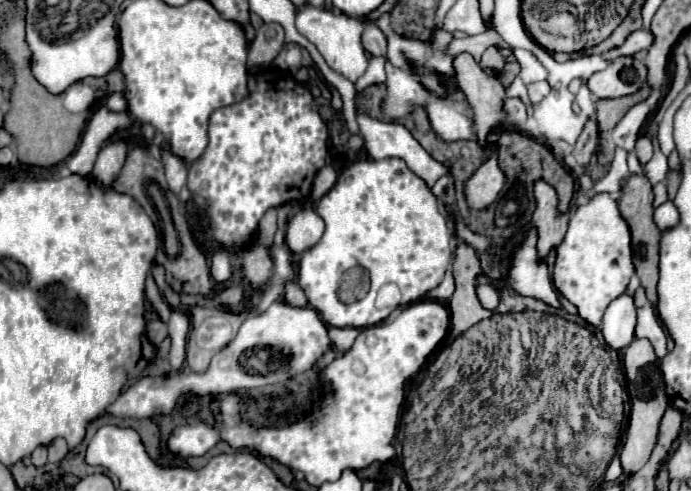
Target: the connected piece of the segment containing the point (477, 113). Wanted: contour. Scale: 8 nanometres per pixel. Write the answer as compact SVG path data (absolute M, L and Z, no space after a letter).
M461 52L453 58L453 70L455 70L455 80L461 88L461 92L465 94L467 104L473 111L473 126L475 126L475 134L477 134L477 142L480 145L485 145L486 136L489 130L493 128L493 124L497 122L505 122L507 112L505 112L505 88L501 86L501 82L495 76L489 76L481 70L481 66L475 64L473 56L467 52Z

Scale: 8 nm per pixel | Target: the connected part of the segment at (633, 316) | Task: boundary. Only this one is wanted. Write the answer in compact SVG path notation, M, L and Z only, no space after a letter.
M623 292L605 310L601 328L605 342L615 350L629 346L635 336L633 334L635 324L637 324L637 308L633 296L629 292Z

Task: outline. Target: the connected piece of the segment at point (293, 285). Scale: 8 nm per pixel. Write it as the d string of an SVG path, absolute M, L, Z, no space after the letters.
M297 280L289 281L286 285L286 290L284 293L284 300L291 306L303 307L308 304L307 298L305 298L305 293L297 284Z

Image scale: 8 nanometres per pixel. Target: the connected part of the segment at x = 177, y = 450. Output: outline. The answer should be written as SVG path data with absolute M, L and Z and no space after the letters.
M195 422L175 428L169 436L167 448L177 458L187 458L187 456L201 456L209 452L217 442L219 442L219 434L213 426L205 422Z

